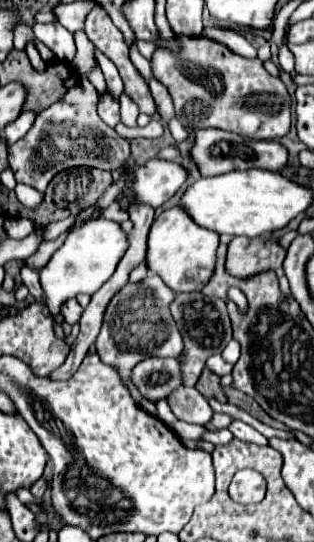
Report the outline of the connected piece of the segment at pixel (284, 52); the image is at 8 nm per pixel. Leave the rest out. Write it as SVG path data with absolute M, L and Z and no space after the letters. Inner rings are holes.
M289 23L285 25L285 35L283 35L283 45L279 47L279 67L283 69L283 71L287 71L287 73L291 73L293 69L295 69L295 57L293 57L293 53L291 53L291 49L289 49L289 45L287 45L287 33L289 33Z

